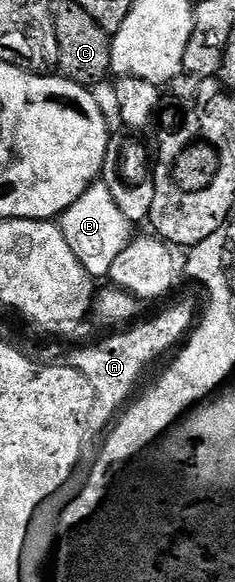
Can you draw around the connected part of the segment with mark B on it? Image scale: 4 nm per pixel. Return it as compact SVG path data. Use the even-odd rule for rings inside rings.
M104 181L94 182L60 215L60 225L64 232L64 240L68 240L68 248L76 252L76 260L80 260L91 279L105 279L110 273L112 264L121 253L125 252L136 237L135 223L127 222L124 212L116 208L116 200L112 200L112 192Z

